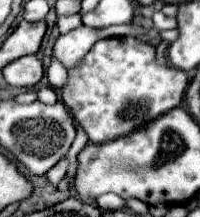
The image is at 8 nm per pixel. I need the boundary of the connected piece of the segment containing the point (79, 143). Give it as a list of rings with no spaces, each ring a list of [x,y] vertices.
[[[76,124],[76,138],[72,143],[68,153],[66,154],[67,159],[69,161],[69,167],[66,175],[70,182],[73,181],[77,170],[77,156],[80,153],[80,151],[85,147],[87,142],[88,136],[86,135],[85,131],[79,124]]]

